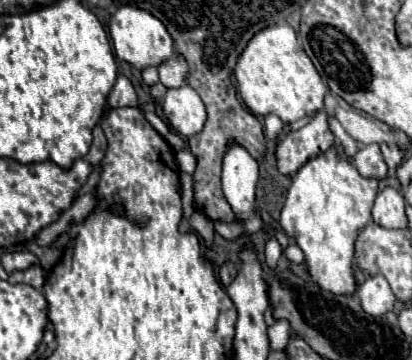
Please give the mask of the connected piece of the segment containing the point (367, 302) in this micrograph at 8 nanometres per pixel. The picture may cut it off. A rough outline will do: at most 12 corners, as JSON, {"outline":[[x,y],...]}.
{"outline":[[371,275],[357,291],[373,317],[393,311],[395,295],[383,275]]}

